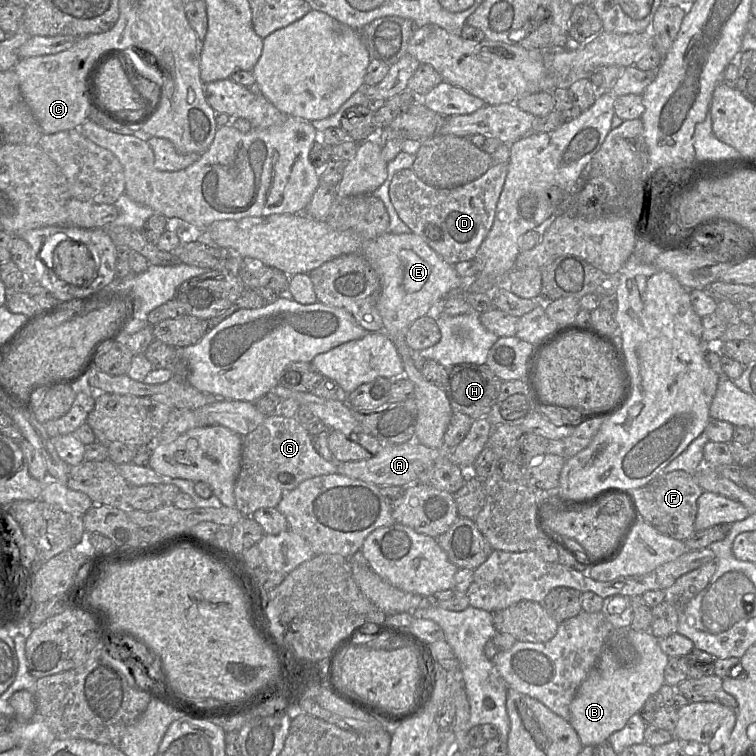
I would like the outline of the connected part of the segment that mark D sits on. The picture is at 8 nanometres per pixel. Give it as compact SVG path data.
M508 162L492 165L482 176L457 189L435 190L423 184L411 169L398 171L389 186L399 218L444 261L451 265L472 260L489 233L508 173Z

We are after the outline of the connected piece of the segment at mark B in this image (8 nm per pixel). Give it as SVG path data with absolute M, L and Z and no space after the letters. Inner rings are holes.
M624 631L630 662L612 647L605 646L595 667L582 682L570 704L569 723L583 746L601 745L611 734L621 730L631 716L642 710L649 696L664 685L664 671L669 656L662 651L651 632Z

